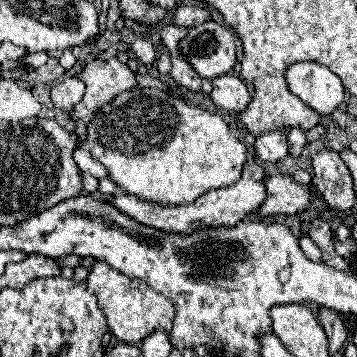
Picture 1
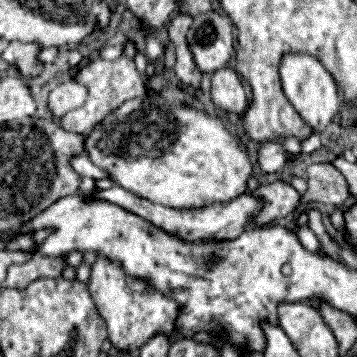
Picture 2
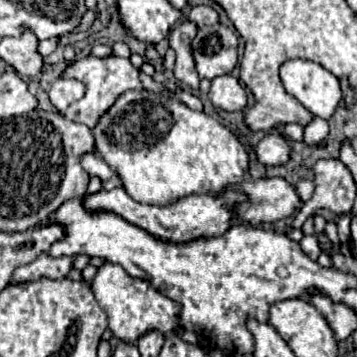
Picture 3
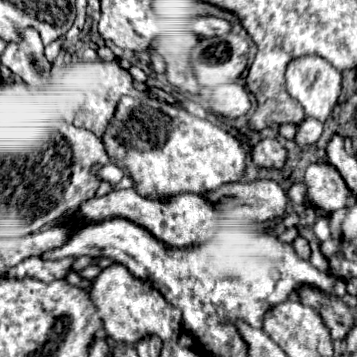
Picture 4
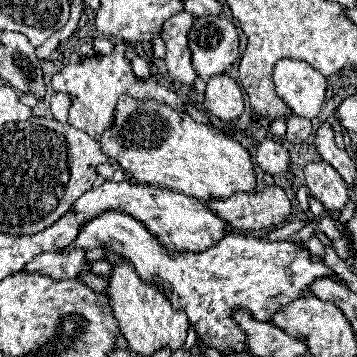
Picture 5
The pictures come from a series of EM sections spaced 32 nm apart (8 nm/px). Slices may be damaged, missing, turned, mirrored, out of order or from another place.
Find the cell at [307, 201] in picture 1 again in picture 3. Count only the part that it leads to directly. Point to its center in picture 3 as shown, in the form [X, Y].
[269, 200]

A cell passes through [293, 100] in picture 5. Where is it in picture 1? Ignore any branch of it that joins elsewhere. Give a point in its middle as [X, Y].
[318, 88]

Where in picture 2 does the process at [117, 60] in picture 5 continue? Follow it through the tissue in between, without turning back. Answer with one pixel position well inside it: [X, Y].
[109, 86]

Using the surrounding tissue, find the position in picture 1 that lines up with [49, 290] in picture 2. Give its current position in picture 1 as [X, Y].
[47, 287]

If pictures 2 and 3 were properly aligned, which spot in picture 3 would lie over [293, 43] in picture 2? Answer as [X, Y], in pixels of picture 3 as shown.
[295, 51]

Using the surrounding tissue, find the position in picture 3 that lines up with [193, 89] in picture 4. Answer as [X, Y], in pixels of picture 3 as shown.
[194, 81]

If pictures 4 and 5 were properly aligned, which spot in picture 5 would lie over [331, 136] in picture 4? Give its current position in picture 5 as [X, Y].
[321, 132]

